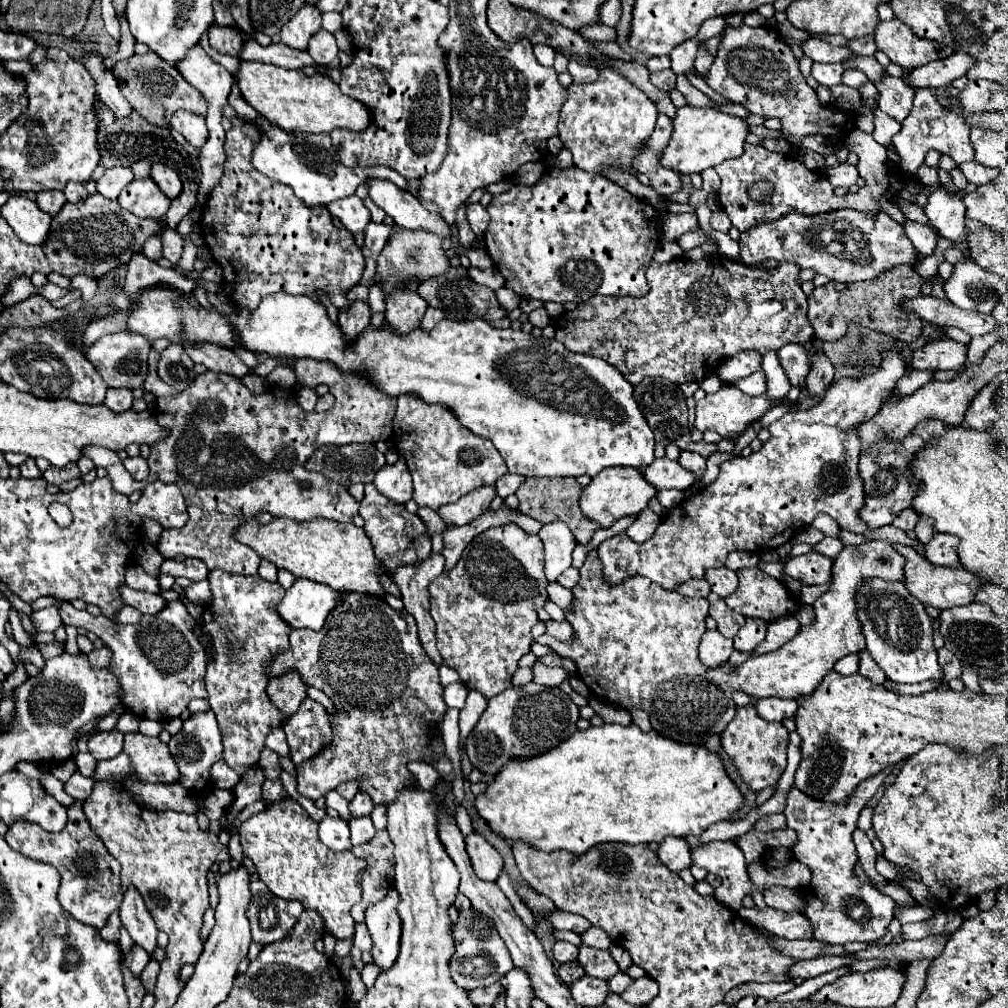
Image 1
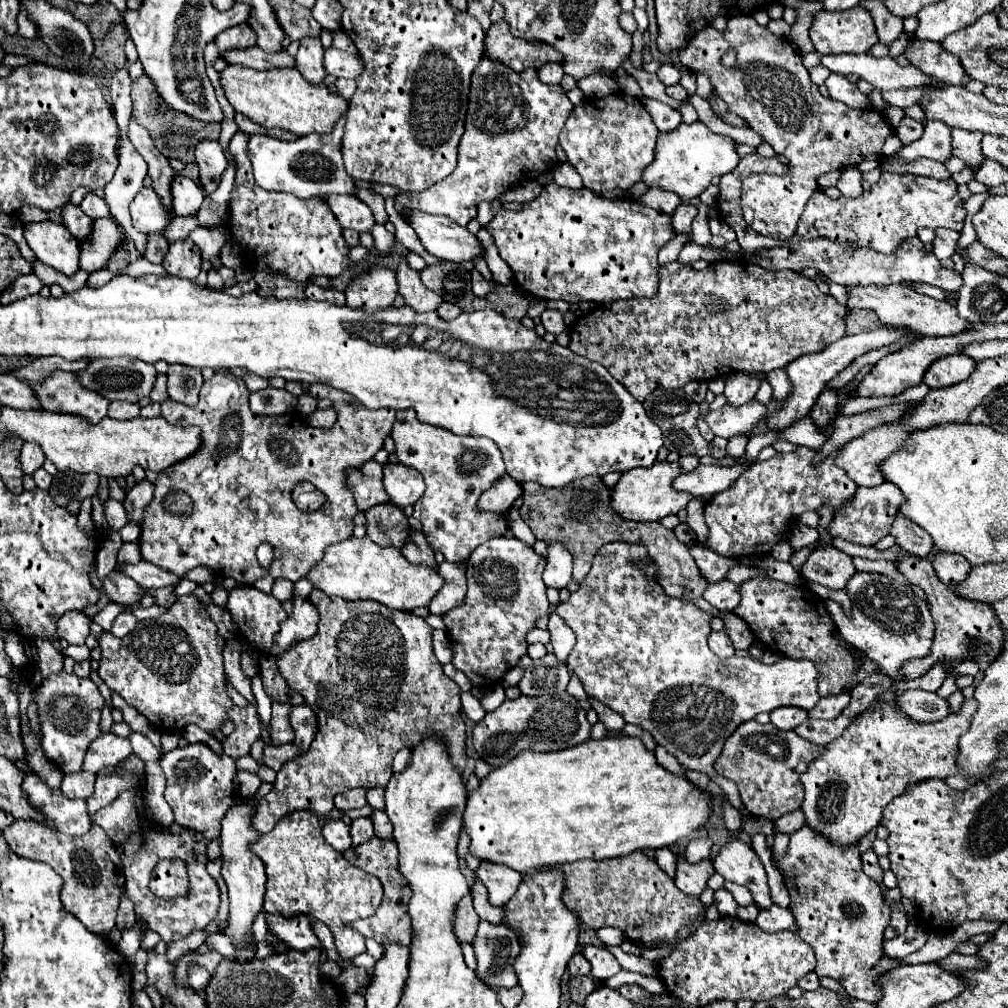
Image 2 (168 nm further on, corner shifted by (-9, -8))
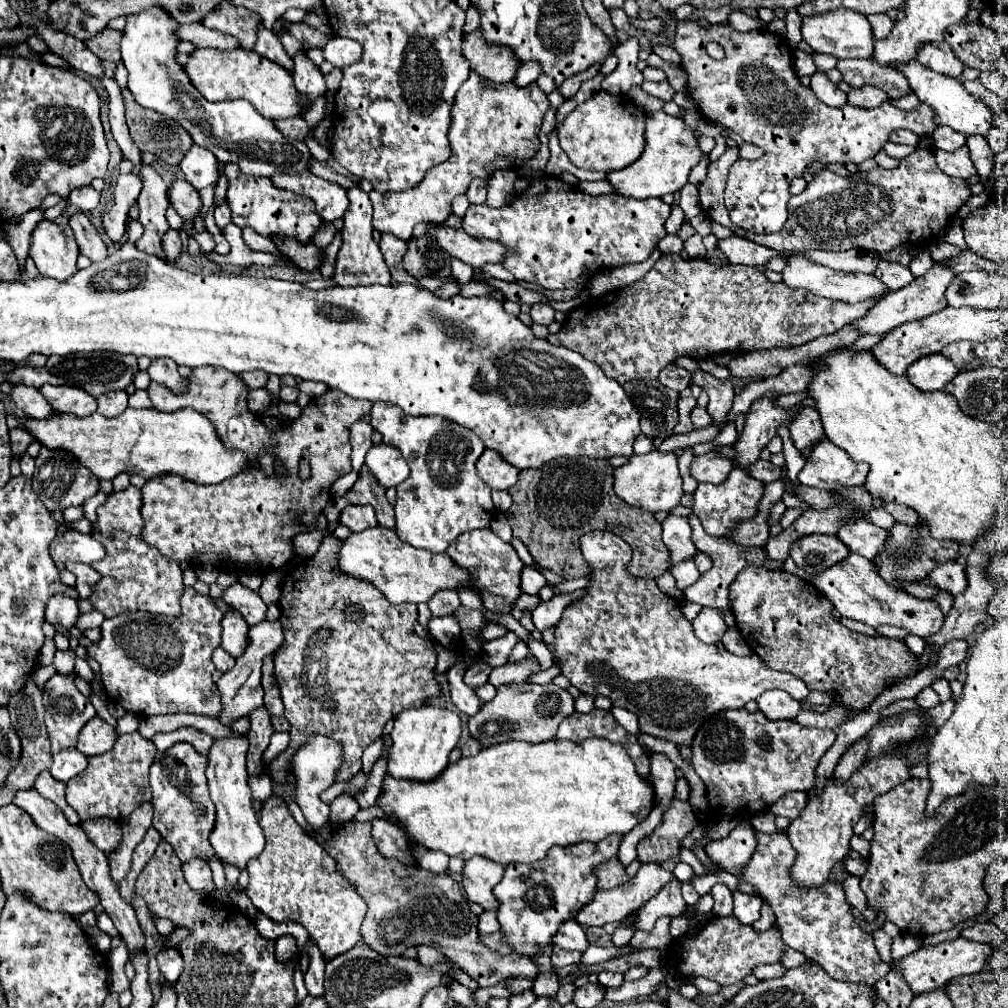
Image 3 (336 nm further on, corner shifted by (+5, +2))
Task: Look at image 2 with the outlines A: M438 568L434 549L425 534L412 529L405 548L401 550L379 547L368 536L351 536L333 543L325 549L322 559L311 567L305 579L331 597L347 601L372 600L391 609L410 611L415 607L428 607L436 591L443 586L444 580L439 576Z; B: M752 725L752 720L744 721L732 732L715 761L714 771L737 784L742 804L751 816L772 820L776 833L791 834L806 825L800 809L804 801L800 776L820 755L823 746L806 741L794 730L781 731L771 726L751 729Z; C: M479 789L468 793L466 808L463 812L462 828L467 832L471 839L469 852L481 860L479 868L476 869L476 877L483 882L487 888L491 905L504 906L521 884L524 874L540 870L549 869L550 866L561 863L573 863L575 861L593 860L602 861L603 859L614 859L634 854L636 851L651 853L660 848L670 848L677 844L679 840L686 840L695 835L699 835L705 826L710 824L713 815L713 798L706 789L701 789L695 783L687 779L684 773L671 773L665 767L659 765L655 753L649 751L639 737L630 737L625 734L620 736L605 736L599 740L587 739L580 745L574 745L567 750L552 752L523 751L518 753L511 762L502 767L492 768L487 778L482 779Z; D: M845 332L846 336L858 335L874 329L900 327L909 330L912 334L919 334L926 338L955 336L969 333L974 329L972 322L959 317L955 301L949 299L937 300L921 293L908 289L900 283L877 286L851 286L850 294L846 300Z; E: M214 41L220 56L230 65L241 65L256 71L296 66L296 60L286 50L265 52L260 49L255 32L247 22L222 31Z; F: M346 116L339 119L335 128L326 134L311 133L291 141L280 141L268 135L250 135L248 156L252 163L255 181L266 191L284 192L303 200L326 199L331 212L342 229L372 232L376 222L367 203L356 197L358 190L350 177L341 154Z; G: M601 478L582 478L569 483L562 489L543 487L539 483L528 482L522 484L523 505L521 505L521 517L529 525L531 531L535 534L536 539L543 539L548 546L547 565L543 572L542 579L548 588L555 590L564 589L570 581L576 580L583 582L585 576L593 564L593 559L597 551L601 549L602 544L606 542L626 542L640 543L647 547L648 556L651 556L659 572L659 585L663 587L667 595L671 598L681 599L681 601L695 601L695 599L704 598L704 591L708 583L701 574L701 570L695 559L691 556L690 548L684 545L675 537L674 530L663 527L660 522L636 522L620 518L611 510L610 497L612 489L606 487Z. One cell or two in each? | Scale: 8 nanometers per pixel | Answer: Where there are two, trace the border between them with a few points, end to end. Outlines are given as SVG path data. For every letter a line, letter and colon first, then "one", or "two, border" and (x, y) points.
A: two, border (401, 550), (400, 553), (408, 562), (415, 565), (429, 566), (437, 570)
B: two, border (799, 809), (786, 812), (772, 820)
C: two, border (481, 860), (486, 859), (506, 864), (523, 874)
D: two, border (847, 309), (870, 308), (881, 323), (888, 325)
E: two, border (256, 45), (244, 49), (231, 49), (220, 53)
F: two, border (353, 195), (333, 193), (326, 199)
G: two, border (548, 544), (554, 539), (560, 539), (569, 549), (573, 555), (572, 578)

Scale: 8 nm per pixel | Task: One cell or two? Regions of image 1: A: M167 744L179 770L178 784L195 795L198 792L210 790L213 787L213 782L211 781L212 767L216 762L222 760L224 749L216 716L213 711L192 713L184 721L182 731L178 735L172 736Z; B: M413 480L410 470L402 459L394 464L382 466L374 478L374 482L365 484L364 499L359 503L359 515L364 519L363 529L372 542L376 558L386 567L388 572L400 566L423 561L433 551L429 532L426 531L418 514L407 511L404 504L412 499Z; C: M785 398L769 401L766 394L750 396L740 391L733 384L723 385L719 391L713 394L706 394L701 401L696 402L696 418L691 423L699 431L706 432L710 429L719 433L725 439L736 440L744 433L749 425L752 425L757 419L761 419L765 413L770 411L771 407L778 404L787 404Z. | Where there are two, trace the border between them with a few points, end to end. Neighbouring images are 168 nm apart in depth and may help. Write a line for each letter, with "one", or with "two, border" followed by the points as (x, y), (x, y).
A: one
B: two, border (372, 484), (388, 498), (403, 504)
C: one

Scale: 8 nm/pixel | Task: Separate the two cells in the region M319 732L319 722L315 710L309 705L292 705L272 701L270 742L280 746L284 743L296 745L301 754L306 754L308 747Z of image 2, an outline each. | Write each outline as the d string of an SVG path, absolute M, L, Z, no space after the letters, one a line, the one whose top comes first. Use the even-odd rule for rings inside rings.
M272 701L272 718L270 742L272 745L280 746L284 743L291 744L294 738L294 730L291 727L291 703L281 703L280 701Z
M296 705L291 710L290 720L294 730L292 743L301 749L301 754L306 754L315 734L319 732L317 714L309 705Z

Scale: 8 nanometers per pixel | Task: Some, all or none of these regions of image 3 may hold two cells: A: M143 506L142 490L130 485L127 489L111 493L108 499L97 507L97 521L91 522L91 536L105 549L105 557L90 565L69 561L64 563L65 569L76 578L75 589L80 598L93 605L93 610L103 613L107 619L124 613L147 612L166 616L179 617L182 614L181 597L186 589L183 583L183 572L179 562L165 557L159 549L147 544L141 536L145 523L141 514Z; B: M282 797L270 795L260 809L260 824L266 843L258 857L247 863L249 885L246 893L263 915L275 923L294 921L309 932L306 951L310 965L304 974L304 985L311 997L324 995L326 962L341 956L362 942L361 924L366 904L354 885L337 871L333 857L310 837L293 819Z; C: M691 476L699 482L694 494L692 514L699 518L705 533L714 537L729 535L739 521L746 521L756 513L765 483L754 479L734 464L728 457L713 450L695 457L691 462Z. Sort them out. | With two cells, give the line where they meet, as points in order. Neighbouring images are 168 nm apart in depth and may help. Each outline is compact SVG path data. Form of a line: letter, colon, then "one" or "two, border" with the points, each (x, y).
A: two, border (89, 565), (100, 577), (92, 585), (88, 597)
B: two, border (309, 939), (318, 951), (325, 962)
C: two, border (736, 466), (721, 482), (699, 482)

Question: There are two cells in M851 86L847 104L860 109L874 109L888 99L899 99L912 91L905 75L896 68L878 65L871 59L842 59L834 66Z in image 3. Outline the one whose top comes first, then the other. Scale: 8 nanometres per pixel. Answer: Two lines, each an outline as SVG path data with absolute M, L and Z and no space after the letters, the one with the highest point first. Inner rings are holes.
M873 58L837 60L834 68L841 72L842 80L851 86L852 90L866 85L873 86L888 93L888 99L891 100L897 100L912 91L903 73L896 68L878 65Z
M866 85L859 89L850 90L847 94L847 104L860 109L874 109L883 104L888 98L888 93L881 89Z

